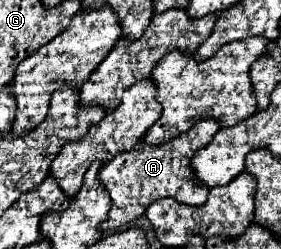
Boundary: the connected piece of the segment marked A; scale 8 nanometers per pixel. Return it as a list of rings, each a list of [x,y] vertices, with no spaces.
[[[203,119],[203,121],[197,121],[187,133],[163,145],[147,145],[141,139],[139,145],[135,145],[135,149],[127,153],[117,153],[115,159],[105,163],[99,171],[99,179],[111,195],[111,211],[99,227],[103,231],[119,229],[131,223],[133,219],[137,219],[139,215],[143,215],[145,209],[161,197],[173,197],[185,205],[203,205],[207,201],[209,187],[203,185],[203,181],[199,181],[197,175],[193,173],[191,157],[197,149],[205,147],[219,129],[221,129],[219,121]]]

